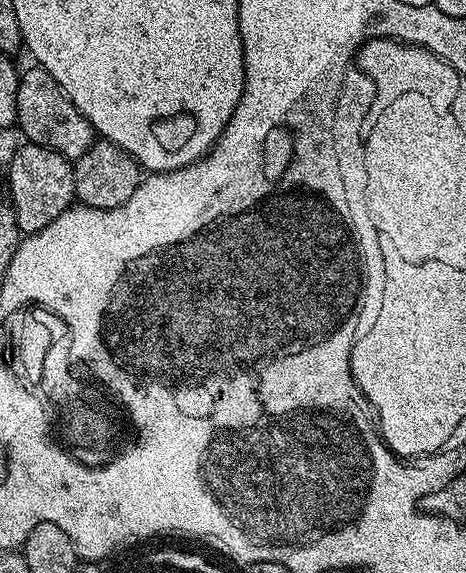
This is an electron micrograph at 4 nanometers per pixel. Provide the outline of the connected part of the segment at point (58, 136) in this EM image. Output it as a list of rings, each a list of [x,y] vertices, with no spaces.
[[[32,65],[29,71],[20,71],[20,84],[18,85],[18,117],[16,118],[18,131],[24,134],[23,138],[30,143],[37,143],[46,149],[54,149],[63,159],[75,161],[92,148],[94,132],[90,121],[78,113],[78,109],[66,97],[66,93],[38,65]]]

